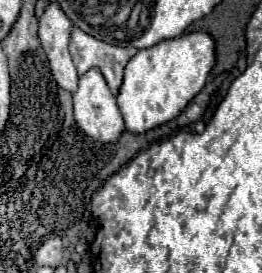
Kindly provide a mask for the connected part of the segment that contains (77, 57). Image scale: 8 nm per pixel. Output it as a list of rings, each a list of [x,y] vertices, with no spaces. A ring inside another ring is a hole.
[[[73,28],[69,50],[71,50],[71,58],[77,66],[77,72],[85,74],[91,68],[99,68],[105,82],[109,84],[113,96],[119,94],[125,64],[137,52],[137,48],[123,48],[123,46],[111,46],[107,42],[101,42],[101,40],[85,34],[79,28]]]

